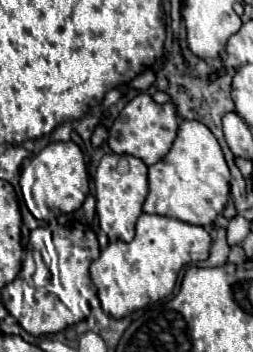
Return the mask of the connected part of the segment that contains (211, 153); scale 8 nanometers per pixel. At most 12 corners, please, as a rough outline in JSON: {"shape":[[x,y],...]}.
{"shape":[[182,119],[148,167],[146,213],[210,227],[230,169],[212,131]]}

